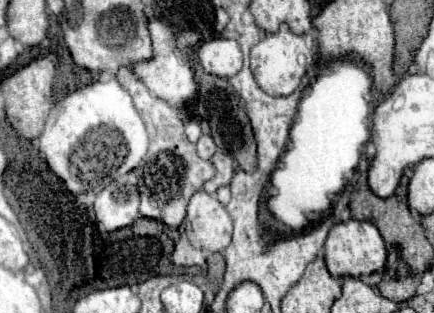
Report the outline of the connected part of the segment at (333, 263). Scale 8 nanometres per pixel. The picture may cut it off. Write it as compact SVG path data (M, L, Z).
M352 218L348 222L338 222L330 228L326 238L326 266L334 278L368 276L372 272L382 270L384 262L386 262L386 246L378 228L372 222Z

